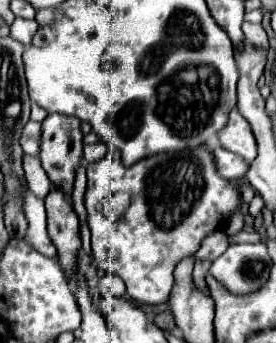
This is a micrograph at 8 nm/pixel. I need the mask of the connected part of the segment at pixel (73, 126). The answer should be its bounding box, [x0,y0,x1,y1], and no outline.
[39,114,83,196]

